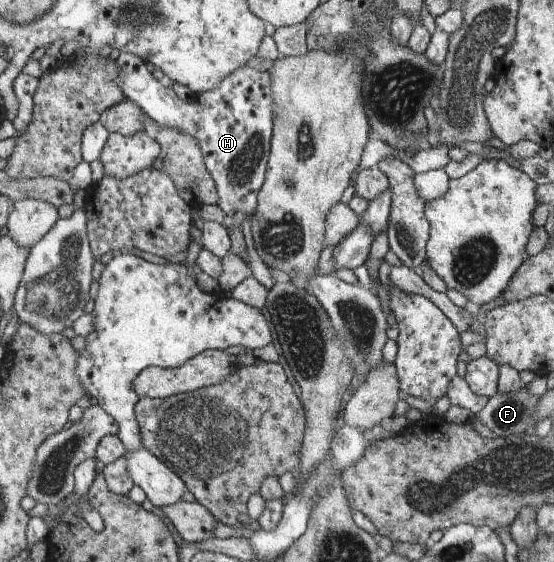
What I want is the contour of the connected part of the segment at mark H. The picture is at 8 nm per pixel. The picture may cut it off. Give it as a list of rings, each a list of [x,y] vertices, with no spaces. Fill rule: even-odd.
[[[122,52],[116,58],[118,66],[117,84],[129,99],[138,106],[148,118],[161,128],[172,128],[184,132],[196,140],[196,146],[202,154],[202,162],[216,190],[216,206],[224,213],[222,225],[224,228],[240,228],[243,220],[251,218],[257,209],[257,195],[262,182],[265,181],[265,165],[269,152],[270,136],[272,136],[272,98],[270,98],[270,72],[258,72],[249,67],[232,70],[216,88],[191,96],[186,102],[176,96],[165,80],[156,80],[146,68],[145,62],[138,60],[136,54]]]

